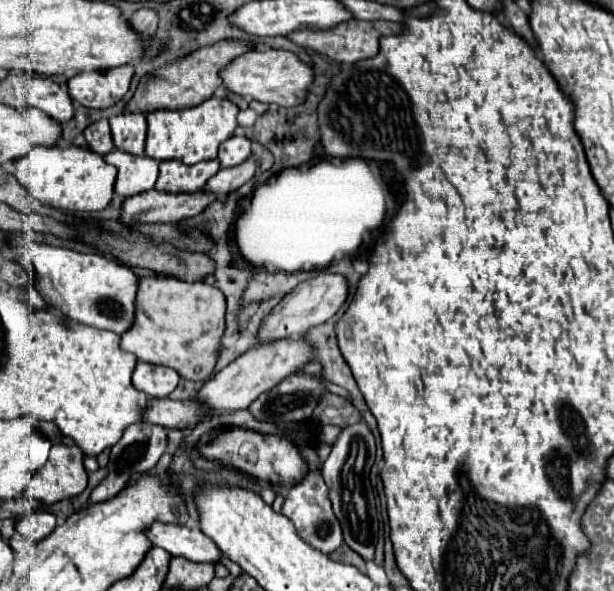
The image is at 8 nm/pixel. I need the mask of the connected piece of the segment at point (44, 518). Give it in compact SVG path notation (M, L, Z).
M34 511L30 515L24 515L18 523L16 523L16 531L20 531L20 535L28 541L42 541L44 537L48 537L56 527L56 515L46 513L46 511Z

